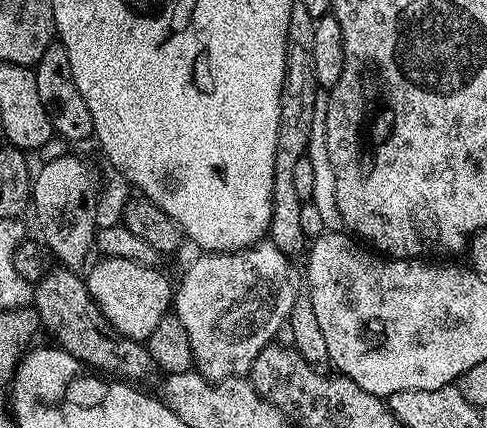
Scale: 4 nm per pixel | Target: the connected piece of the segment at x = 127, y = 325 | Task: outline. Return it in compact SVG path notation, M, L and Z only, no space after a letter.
M102 257L94 266L89 266L90 274L84 277L84 284L100 311L125 337L145 342L152 335L156 323L164 319L172 309L172 281L161 273L161 268L132 263L129 259Z

